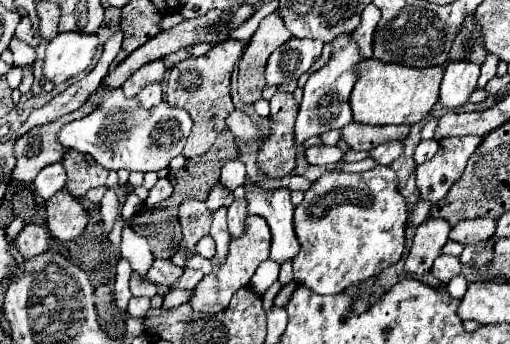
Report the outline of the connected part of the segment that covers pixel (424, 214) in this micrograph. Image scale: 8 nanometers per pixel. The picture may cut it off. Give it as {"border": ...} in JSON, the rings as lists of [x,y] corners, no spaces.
{"border":[[[418,202],[416,204],[416,208],[410,212],[410,224],[412,226],[418,226],[418,224],[422,224],[426,218],[428,218],[428,214],[430,214],[430,206],[426,206],[426,202]]]}

